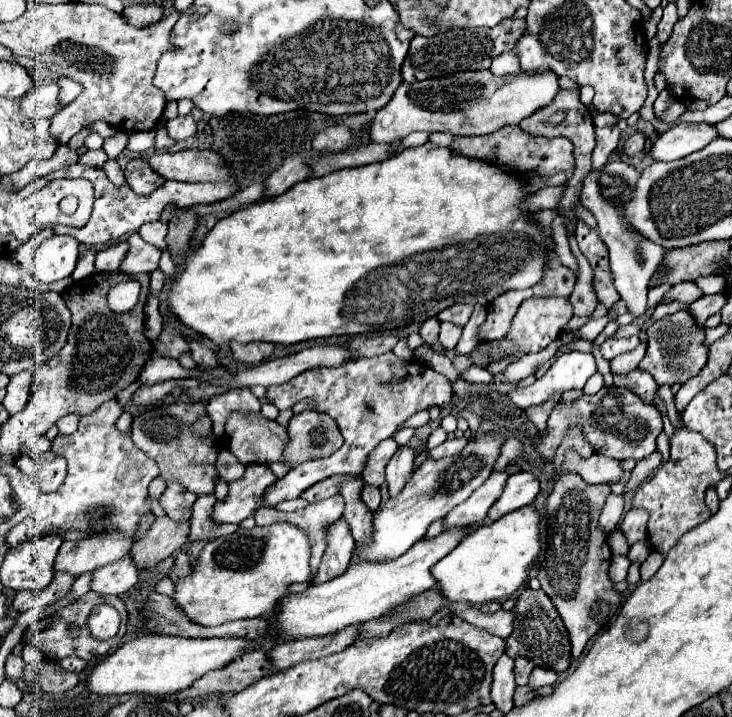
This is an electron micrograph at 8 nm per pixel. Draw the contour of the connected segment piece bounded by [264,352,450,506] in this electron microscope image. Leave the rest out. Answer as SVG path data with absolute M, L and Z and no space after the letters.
M386 352L374 358L350 360L350 364L344 364L342 368L312 368L310 372L298 374L288 384L270 386L268 398L278 410L288 410L296 402L312 398L316 410L332 416L344 436L344 444L338 452L328 458L298 464L284 478L268 488L268 492L264 494L264 506L276 506L282 500L298 498L306 488L324 478L336 474L360 476L368 454L382 440L392 438L404 420L420 410L428 410L434 404L440 408L446 408L450 404L450 380L444 374L434 372L424 362L406 362L394 352Z

